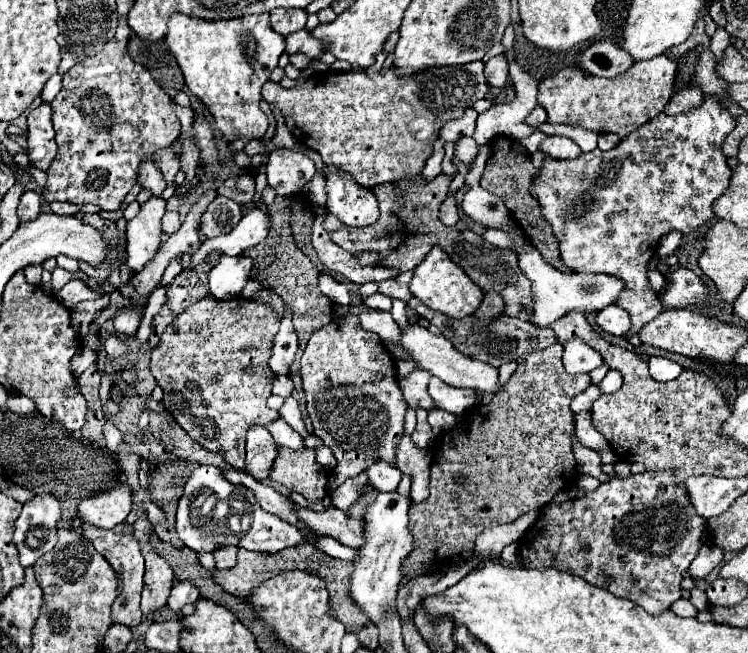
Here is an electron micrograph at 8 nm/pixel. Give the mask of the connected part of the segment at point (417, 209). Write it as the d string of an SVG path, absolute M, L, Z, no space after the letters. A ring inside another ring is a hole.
M410 174L398 182L386 182L374 186L372 190L380 206L378 222L364 228L342 226L340 230L330 232L332 242L348 250L352 256L360 256L362 252L374 252L380 256L378 264L384 268L392 268L396 274L414 270L420 264L422 256L428 254L430 246L440 246L484 292L494 290L504 296L506 316L530 322L530 310L532 310L530 280L524 278L524 274L520 272L518 258L508 250L500 250L488 244L482 236L474 234L464 222L456 222L454 226L448 228L438 220L438 202L442 202L450 192L450 182L452 182L450 176L438 174L432 182L418 182L418 180L422 180L422 176ZM400 192L404 192L402 204L398 204L396 200L396 194Z

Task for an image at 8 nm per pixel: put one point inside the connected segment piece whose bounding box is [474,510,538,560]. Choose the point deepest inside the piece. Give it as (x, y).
(490, 543)

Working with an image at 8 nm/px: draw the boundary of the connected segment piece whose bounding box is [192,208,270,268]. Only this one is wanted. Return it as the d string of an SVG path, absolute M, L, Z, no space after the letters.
M252 208L240 222L238 226L232 228L232 232L224 234L224 236L214 236L208 238L198 252L192 254L192 268L200 262L206 260L206 256L212 250L220 250L222 254L230 254L230 256L238 256L244 250L248 250L250 246L256 246L258 242L262 242L268 234L268 220L270 216L262 210L262 208Z

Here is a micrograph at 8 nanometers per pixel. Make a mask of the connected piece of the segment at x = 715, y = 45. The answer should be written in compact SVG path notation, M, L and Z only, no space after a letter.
M718 28L716 30L716 34L712 36L712 52L714 52L714 56L716 56L716 60L720 60L722 58L722 54L724 54L724 50L726 50L726 46L732 42L732 38L730 38L730 34L724 30L724 28Z

